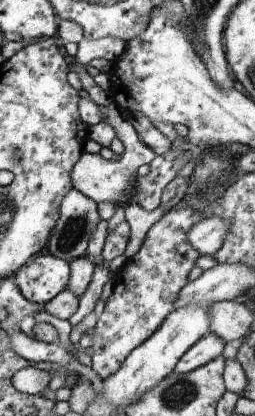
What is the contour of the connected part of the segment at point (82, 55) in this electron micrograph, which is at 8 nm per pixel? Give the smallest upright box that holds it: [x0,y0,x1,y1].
[74,37,126,67]

